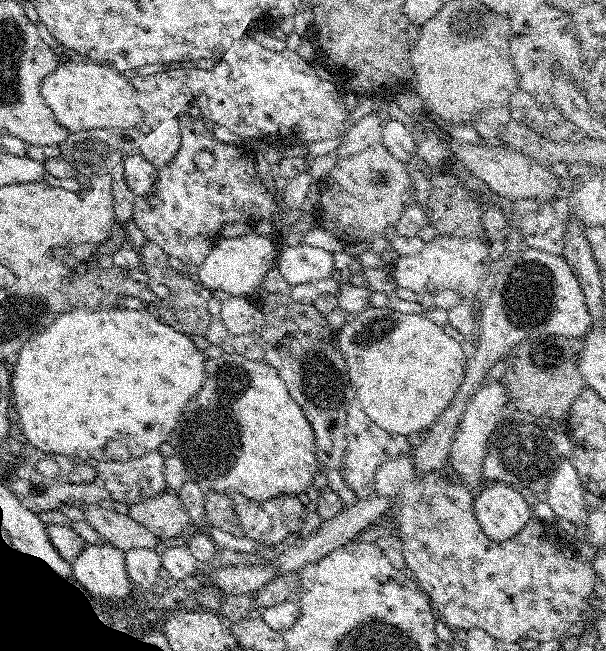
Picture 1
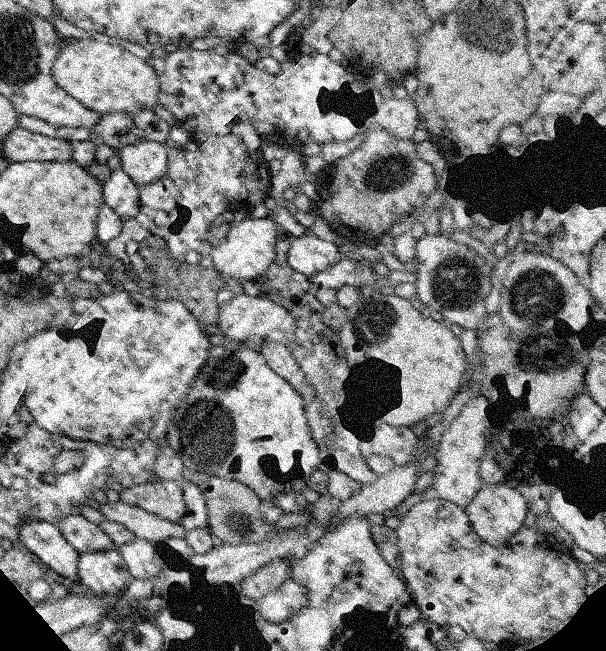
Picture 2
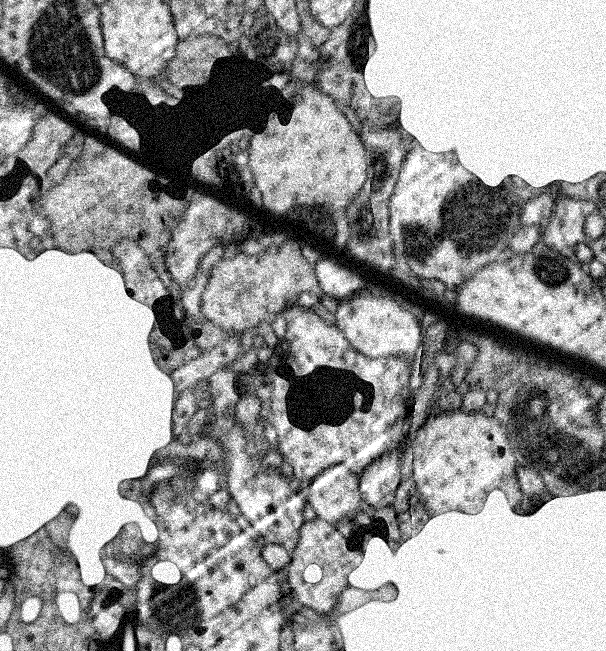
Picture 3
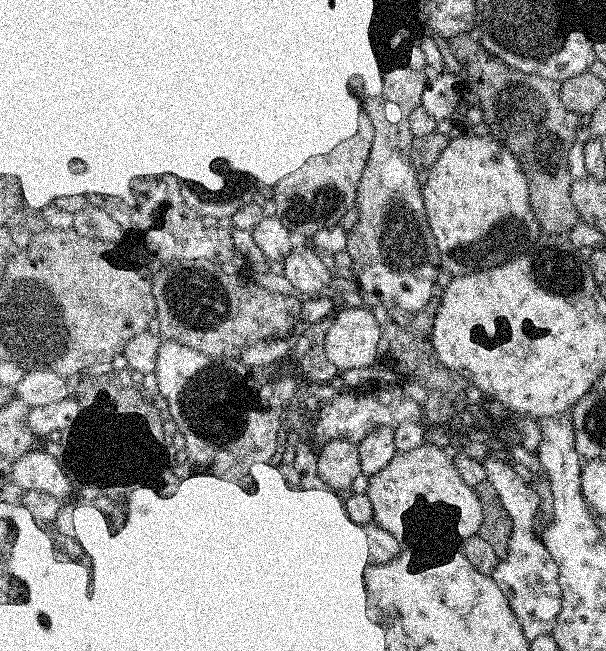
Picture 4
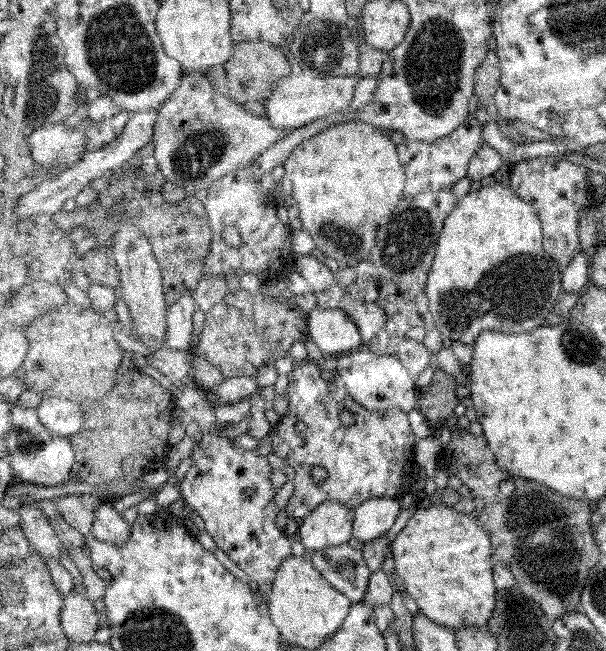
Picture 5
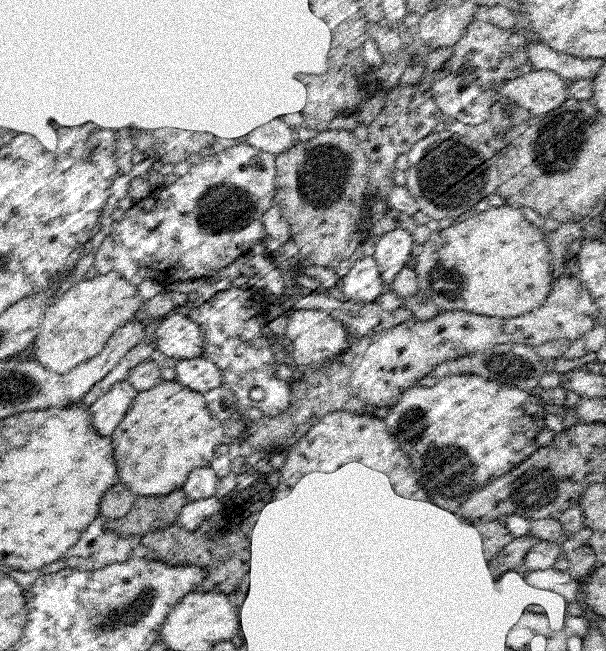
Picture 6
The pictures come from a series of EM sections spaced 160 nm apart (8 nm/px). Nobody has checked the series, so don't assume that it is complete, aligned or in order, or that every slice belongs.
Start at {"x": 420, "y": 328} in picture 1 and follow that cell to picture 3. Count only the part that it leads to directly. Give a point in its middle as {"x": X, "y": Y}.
{"x": 312, "y": 165}

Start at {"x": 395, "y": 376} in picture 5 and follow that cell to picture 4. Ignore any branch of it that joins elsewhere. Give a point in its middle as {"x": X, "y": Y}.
{"x": 352, "y": 343}

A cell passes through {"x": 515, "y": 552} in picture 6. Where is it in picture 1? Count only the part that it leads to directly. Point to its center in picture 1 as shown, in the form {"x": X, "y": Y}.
{"x": 123, "y": 534}

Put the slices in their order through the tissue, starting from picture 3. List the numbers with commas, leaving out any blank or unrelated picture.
3, 5, 1, 2, 6, 4

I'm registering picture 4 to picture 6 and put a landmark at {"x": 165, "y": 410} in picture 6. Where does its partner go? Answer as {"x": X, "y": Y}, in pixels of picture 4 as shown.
{"x": 403, "y": 500}

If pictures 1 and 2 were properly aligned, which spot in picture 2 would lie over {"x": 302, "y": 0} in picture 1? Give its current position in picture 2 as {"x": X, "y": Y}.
{"x": 286, "y": 20}

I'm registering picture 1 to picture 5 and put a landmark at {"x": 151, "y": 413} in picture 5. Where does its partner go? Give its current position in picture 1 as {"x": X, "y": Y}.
{"x": 359, "y": 74}

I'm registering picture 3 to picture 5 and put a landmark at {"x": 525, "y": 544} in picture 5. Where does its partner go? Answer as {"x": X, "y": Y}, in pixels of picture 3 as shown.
{"x": 538, "y": 427}

